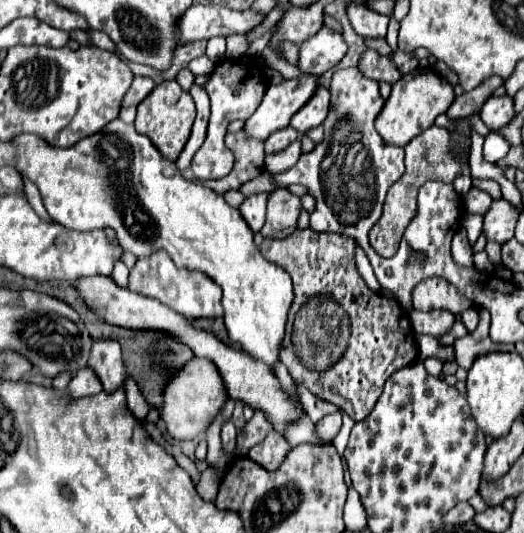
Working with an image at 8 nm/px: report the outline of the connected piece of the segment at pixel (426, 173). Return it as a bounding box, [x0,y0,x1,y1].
[369,125,471,257]

